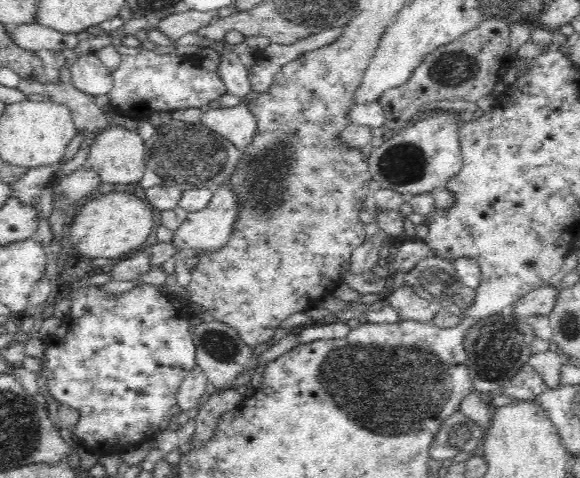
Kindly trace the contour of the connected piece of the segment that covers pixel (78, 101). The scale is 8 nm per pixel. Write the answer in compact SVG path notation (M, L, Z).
M22 79L17 88L28 95L44 93L50 95L50 100L66 104L72 110L76 129L83 128L88 133L110 129L106 111L96 104L95 96L81 91L71 83L42 84L34 80Z

